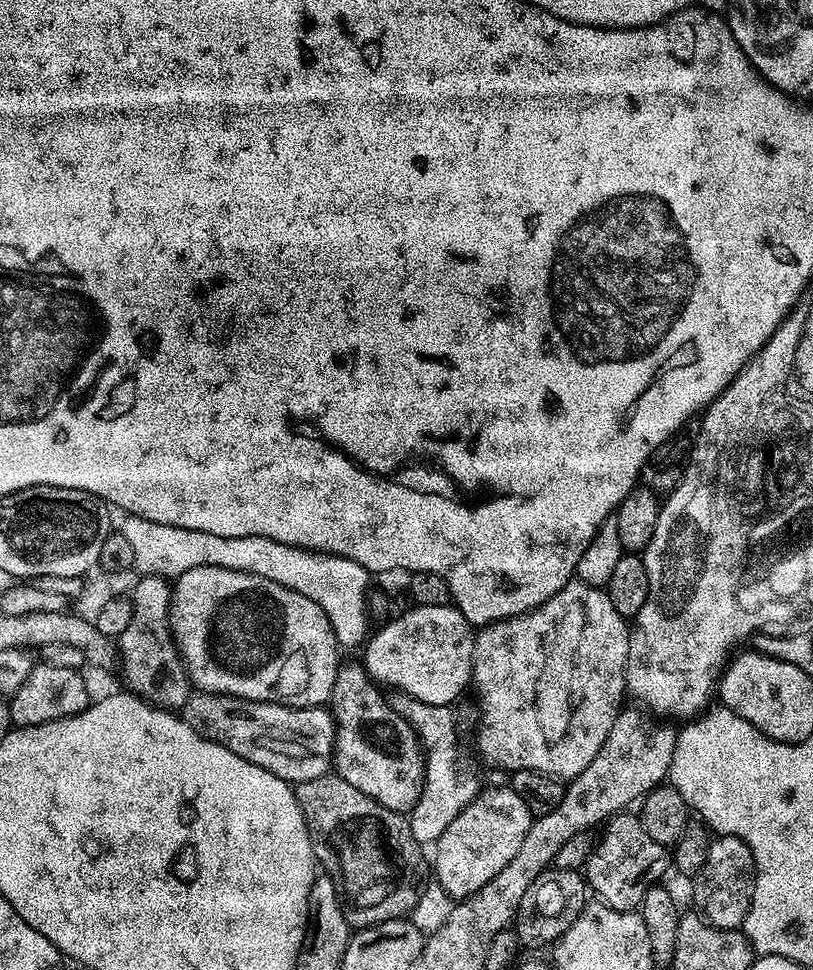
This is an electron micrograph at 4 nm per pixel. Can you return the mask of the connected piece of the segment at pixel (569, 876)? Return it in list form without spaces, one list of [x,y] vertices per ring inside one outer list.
[[[547,868],[518,902],[514,931],[525,949],[544,948],[555,945],[561,936],[574,926],[578,914],[582,914],[590,900],[590,888],[585,877],[575,868]]]

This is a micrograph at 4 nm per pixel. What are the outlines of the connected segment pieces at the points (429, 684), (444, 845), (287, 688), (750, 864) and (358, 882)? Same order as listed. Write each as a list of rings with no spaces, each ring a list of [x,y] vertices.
[[[451,603],[442,606],[422,606],[417,604],[409,607],[409,612],[393,618],[389,624],[373,631],[363,645],[362,663],[368,675],[377,685],[400,689],[422,702],[430,704],[455,705],[455,700],[472,682],[472,655],[476,645],[473,625],[469,624],[464,615]]]
[[[510,786],[478,791],[434,843],[434,880],[453,901],[473,896],[502,870],[502,866],[506,866],[506,862],[510,862],[510,858],[514,858],[514,854],[518,854],[522,838],[526,838],[526,830],[530,830],[533,819],[531,810]]]
[[[194,566],[194,570],[186,570],[186,574],[175,577],[171,590],[172,602],[168,606],[168,623],[172,630],[172,639],[180,659],[184,662],[189,681],[200,692],[236,696],[244,700],[260,700],[262,703],[283,704],[290,708],[314,708],[327,705],[331,701],[334,678],[342,663],[342,657],[339,656],[341,653],[338,651],[334,630],[326,614],[322,614],[322,606],[318,606],[318,602],[310,602],[310,598],[298,594],[298,590],[278,586],[278,582],[270,582],[270,578],[260,578],[258,574],[228,570],[222,566]]]
[[[717,835],[706,854],[706,866],[694,877],[694,884],[696,884],[697,904],[695,907],[697,909],[704,908],[700,910],[702,910],[702,915],[709,924],[716,928],[739,929],[747,921],[750,902],[754,896],[754,886],[756,885],[756,863],[748,842],[739,840],[736,836]]]
[[[335,774],[297,783],[294,791],[308,827],[312,853],[323,875],[334,882],[348,925],[359,930],[411,914],[430,864],[424,861],[425,849],[411,833],[408,816],[382,806],[362,790],[354,790],[350,782]]]

